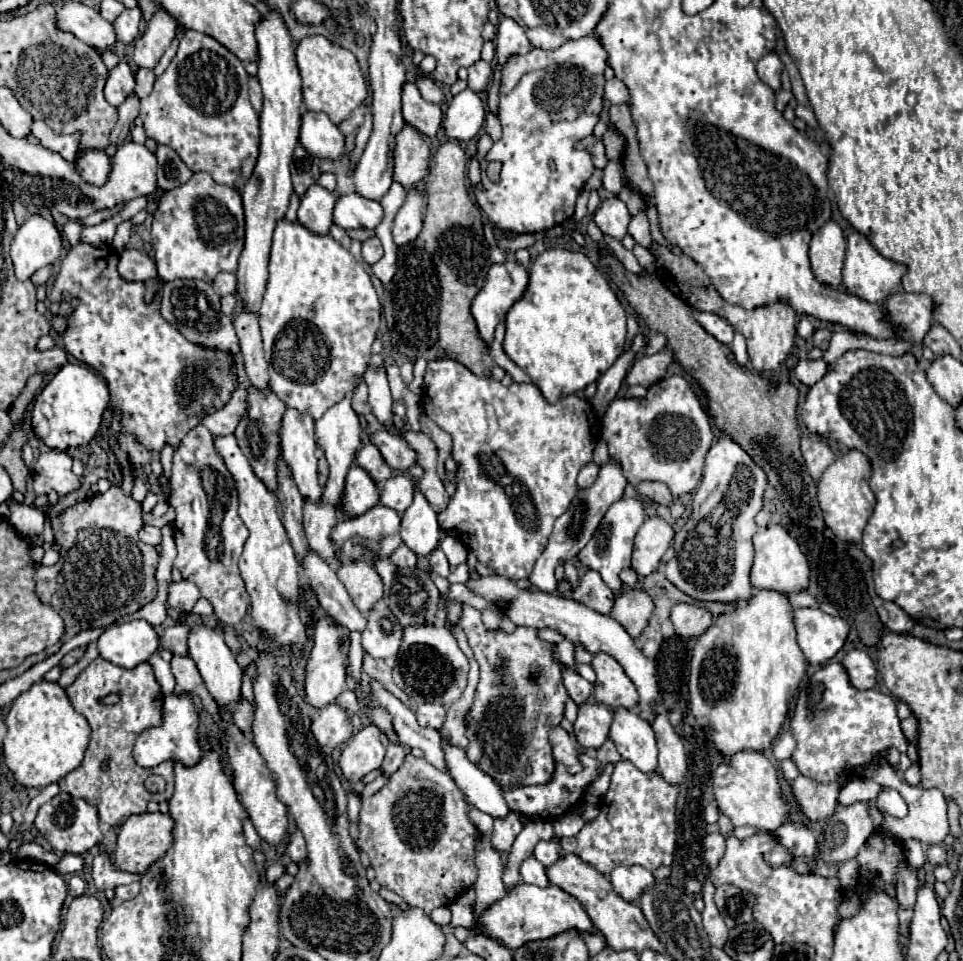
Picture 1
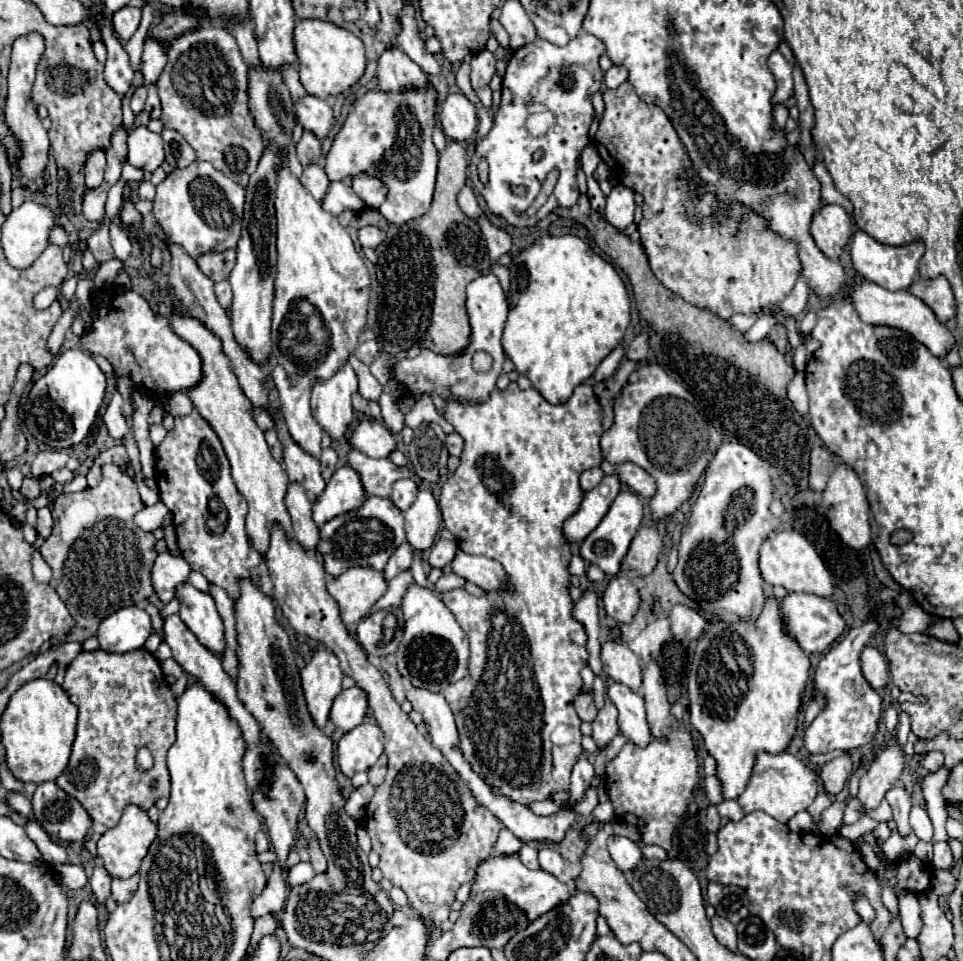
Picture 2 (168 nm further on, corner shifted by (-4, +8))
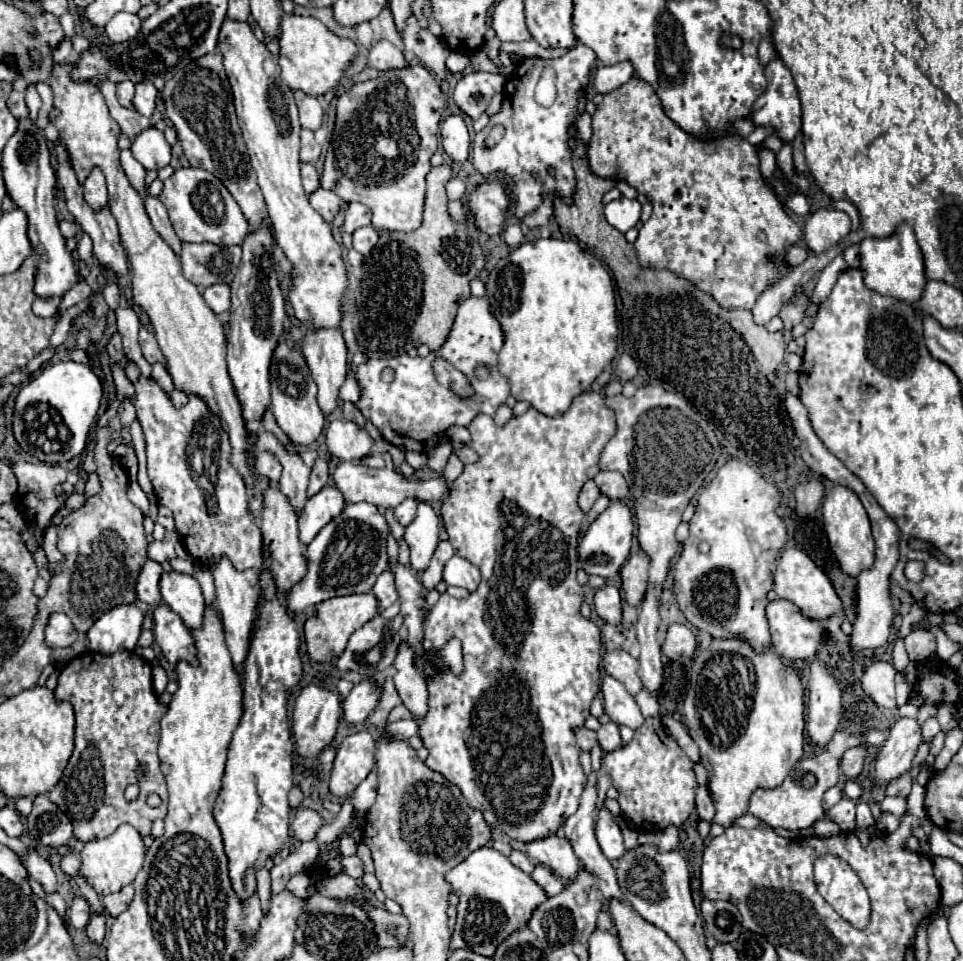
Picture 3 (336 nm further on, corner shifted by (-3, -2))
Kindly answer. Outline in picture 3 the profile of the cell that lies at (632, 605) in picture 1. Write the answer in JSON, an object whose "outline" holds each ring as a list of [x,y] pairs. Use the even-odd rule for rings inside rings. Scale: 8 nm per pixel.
{"outline":[[[604,586],[594,594],[594,608],[604,622],[618,624],[622,620],[622,596],[616,586]]]}

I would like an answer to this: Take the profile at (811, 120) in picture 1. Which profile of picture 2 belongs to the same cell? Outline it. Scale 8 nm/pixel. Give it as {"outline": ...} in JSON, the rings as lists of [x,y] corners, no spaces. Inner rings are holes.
{"outline":[[[820,160],[814,163],[813,172],[821,183],[821,195],[823,200],[829,204],[842,206],[848,214],[852,215],[853,205],[851,201],[835,189],[829,172]]]}

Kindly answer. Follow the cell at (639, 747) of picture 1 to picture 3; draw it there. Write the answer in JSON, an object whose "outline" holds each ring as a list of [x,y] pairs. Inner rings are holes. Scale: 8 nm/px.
{"outline":[[[606,674],[602,678],[600,690],[602,690],[602,696],[604,696],[604,712],[612,718],[612,722],[626,724],[632,730],[642,726],[644,718],[640,714],[640,708],[638,708],[634,696],[630,696],[626,692],[622,682],[618,682],[616,678]]]}

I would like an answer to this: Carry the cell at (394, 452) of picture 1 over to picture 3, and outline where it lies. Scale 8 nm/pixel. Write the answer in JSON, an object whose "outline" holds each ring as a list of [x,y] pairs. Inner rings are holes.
{"outline":[[[332,420],[326,428],[326,446],[340,460],[358,462],[372,450],[372,438],[350,420]]]}

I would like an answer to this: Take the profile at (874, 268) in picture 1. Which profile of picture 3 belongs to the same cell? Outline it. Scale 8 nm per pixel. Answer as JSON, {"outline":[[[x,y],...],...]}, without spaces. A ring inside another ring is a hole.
{"outline":[[[906,222],[896,226],[894,234],[886,238],[864,238],[860,242],[860,268],[864,270],[866,286],[870,286],[872,290],[878,290],[880,294],[902,298],[910,304],[922,298],[922,292],[926,286],[924,258],[916,242],[914,230]]]}

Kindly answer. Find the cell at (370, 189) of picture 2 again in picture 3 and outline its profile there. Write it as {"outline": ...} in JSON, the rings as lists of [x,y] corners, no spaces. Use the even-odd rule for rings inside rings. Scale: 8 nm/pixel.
{"outline":[[[352,202],[352,204],[348,204],[346,218],[344,218],[344,224],[340,226],[340,232],[352,234],[354,230],[368,226],[368,224],[370,224],[370,210],[366,210],[366,206],[362,206],[358,202]]]}

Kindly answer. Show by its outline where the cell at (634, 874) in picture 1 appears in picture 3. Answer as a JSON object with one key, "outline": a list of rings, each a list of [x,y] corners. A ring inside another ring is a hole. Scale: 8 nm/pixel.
{"outline":[[[604,804],[600,806],[600,812],[598,812],[596,838],[598,838],[598,844],[600,844],[602,852],[604,852],[604,856],[608,860],[612,860],[612,862],[618,860],[626,852],[618,822],[616,822],[616,818],[610,814],[610,810]]]}

